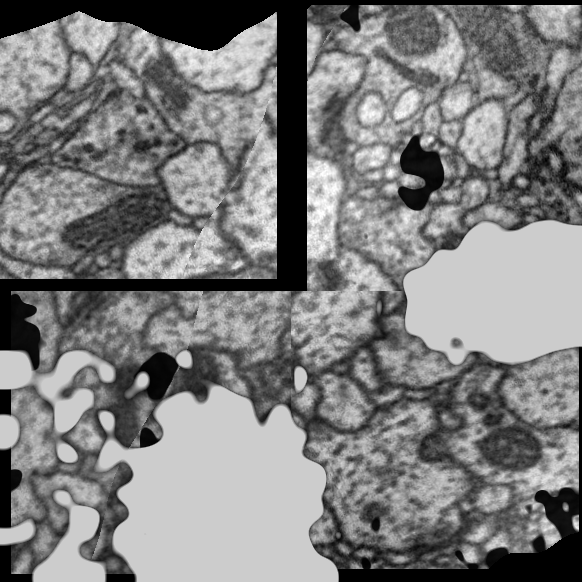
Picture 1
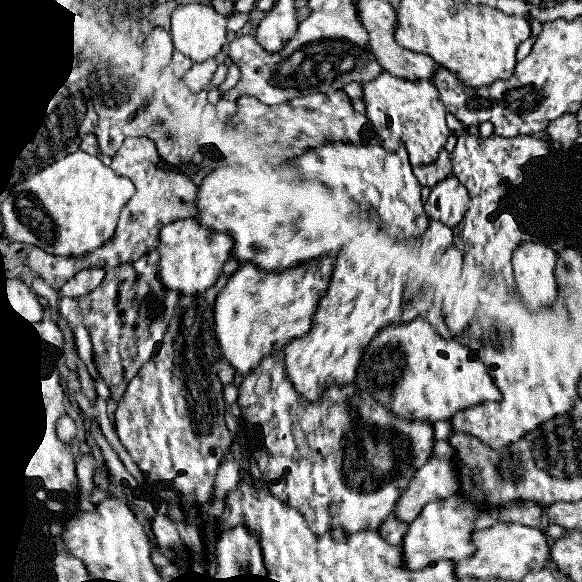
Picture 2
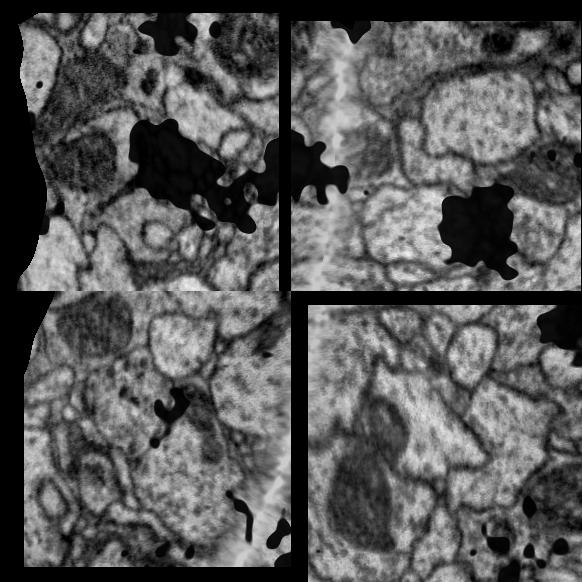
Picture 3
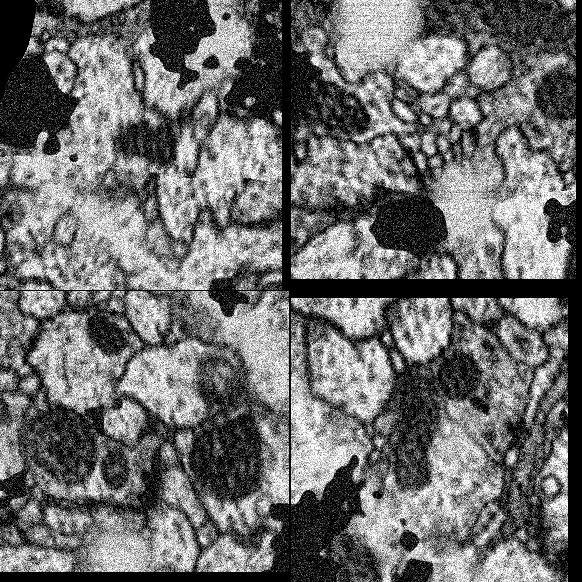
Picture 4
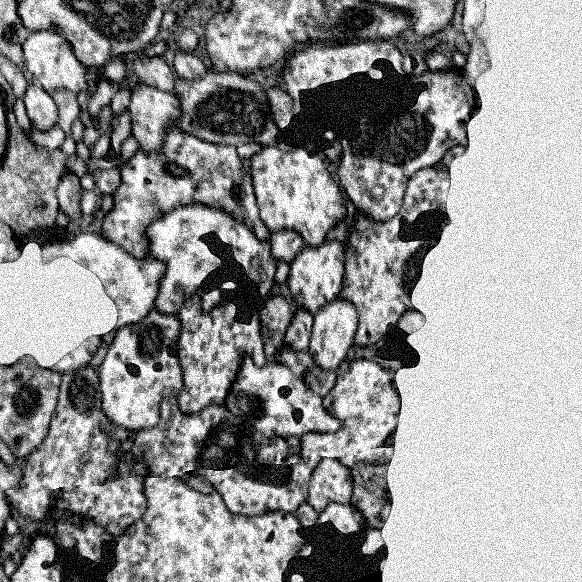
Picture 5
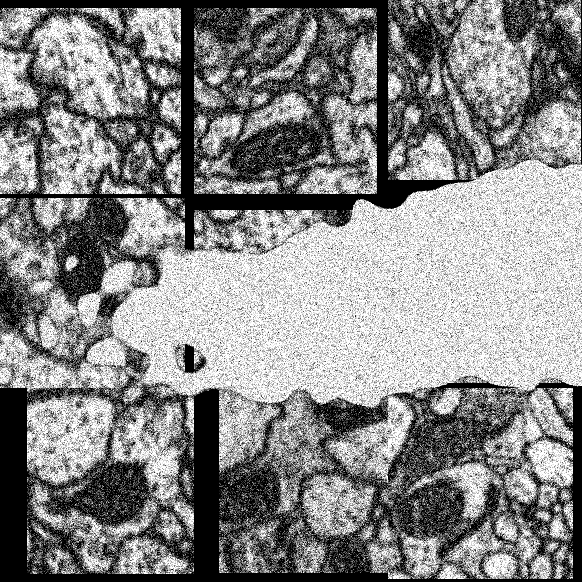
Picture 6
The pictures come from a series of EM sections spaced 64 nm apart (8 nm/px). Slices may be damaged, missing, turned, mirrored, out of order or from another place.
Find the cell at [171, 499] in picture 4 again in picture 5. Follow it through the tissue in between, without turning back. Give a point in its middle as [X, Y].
[331, 484]

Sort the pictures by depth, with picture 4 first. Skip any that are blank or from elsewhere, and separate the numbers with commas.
4, 2, 1, 6, 3, 5

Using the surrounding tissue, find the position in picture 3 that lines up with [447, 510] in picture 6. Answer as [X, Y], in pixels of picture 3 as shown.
[105, 164]

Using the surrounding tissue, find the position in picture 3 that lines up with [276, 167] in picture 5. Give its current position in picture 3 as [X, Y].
[396, 210]

